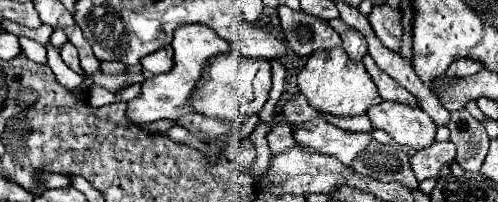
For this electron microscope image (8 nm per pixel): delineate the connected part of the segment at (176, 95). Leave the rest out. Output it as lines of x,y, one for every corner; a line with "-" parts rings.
183,24
175,30
175,38
171,42
173,50
175,50
175,66
171,72
167,74
159,74
153,78
147,78
141,86
141,94
133,100
127,102
127,118
131,118
131,122
135,124
149,124
161,118
179,118
185,114
191,114
191,106
187,104
191,98
191,92
195,88
195,84
201,78
201,72
207,64
207,60
211,56
229,52
233,48
231,42
223,40
221,36
217,36
213,30
209,30
203,24

